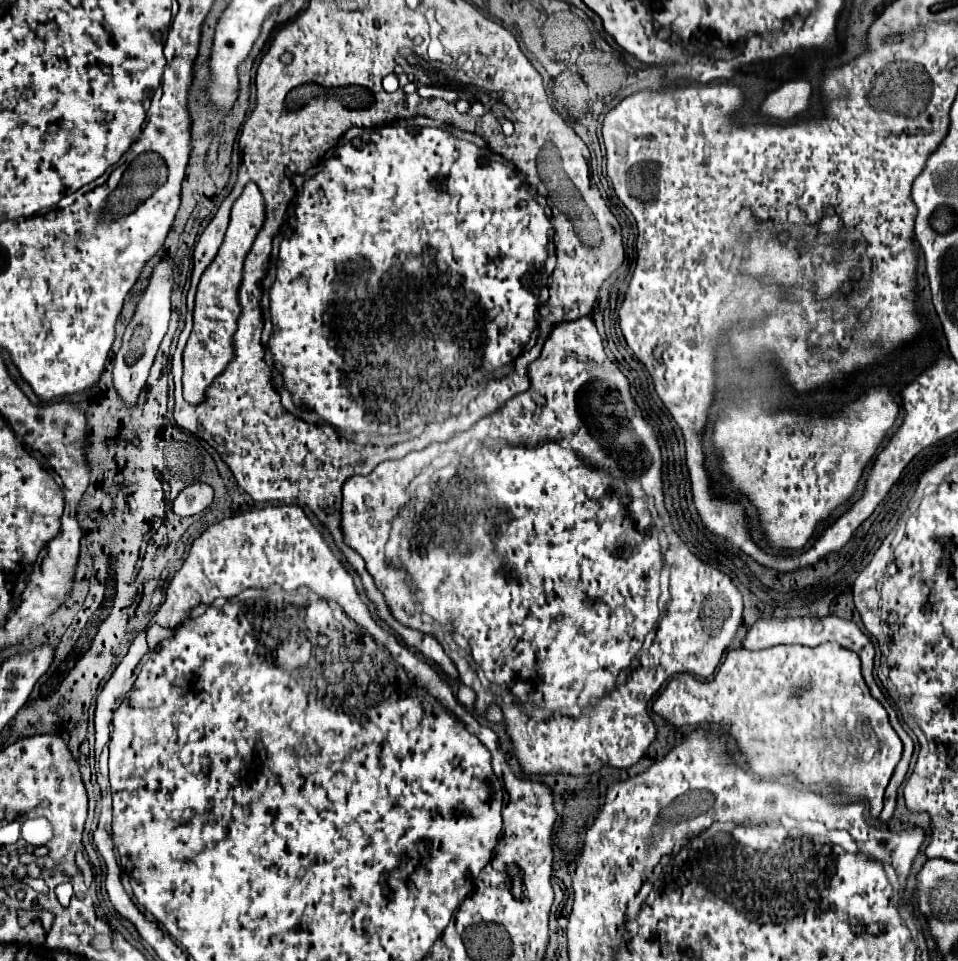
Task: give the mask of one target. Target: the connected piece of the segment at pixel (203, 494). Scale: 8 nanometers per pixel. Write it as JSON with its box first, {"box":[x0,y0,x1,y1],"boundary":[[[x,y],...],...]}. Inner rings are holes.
{"box":[174,483,214,517],"boundary":[[[192,483],[174,499],[174,513],[180,517],[190,517],[202,513],[214,499],[214,491],[206,483]]]}

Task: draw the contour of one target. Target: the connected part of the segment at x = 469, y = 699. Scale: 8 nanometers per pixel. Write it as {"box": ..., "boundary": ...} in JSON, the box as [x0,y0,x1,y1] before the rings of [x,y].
{"box":[458,683,476,711],"boundary":[[[460,683],[460,687],[458,687],[458,701],[460,701],[466,709],[470,709],[470,711],[472,711],[472,709],[474,709],[474,699],[476,699],[474,691]]]}

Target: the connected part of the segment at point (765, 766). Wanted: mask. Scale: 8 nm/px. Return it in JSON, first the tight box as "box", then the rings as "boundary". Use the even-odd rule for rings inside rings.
{"box":[652,643,902,817],"boundary":[[[822,643],[818,647],[780,645],[764,651],[732,649],[710,681],[688,673],[676,675],[654,701],[652,711],[676,729],[688,725],[720,727],[736,741],[740,753],[746,755],[750,771],[756,775],[766,779],[791,775],[780,783],[816,792],[826,788],[837,804],[868,801],[872,817],[880,815],[884,789],[902,757],[902,741],[890,727],[884,707],[870,695],[860,673],[858,655],[838,643]]]}

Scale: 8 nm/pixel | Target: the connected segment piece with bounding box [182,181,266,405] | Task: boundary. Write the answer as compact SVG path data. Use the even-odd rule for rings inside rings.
M248 183L242 191L242 195L232 205L230 213L230 225L224 237L224 243L214 257L214 261L208 265L208 269L202 273L202 279L198 283L196 293L196 307L194 307L194 329L190 333L190 339L184 347L184 399L190 405L200 405L200 401L206 401L206 389L212 385L212 381L228 367L228 363L234 357L232 339L236 333L236 319L240 317L240 303L238 303L238 289L242 283L242 267L244 259L264 225L264 197L256 183Z

